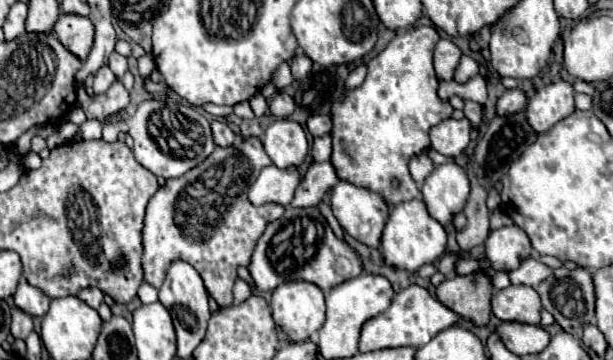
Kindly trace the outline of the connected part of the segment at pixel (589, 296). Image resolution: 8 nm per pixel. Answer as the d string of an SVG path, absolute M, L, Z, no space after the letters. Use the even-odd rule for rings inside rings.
M528 257L520 263L518 269L510 271L508 273L512 283L514 285L530 285L542 299L542 307L546 311L550 311L556 319L556 323L568 331L568 333L574 333L578 331L580 327L588 325L588 323L594 323L594 287L592 287L592 279L590 279L590 273L586 269L550 269L548 265L544 265L542 261L534 259L534 257Z

